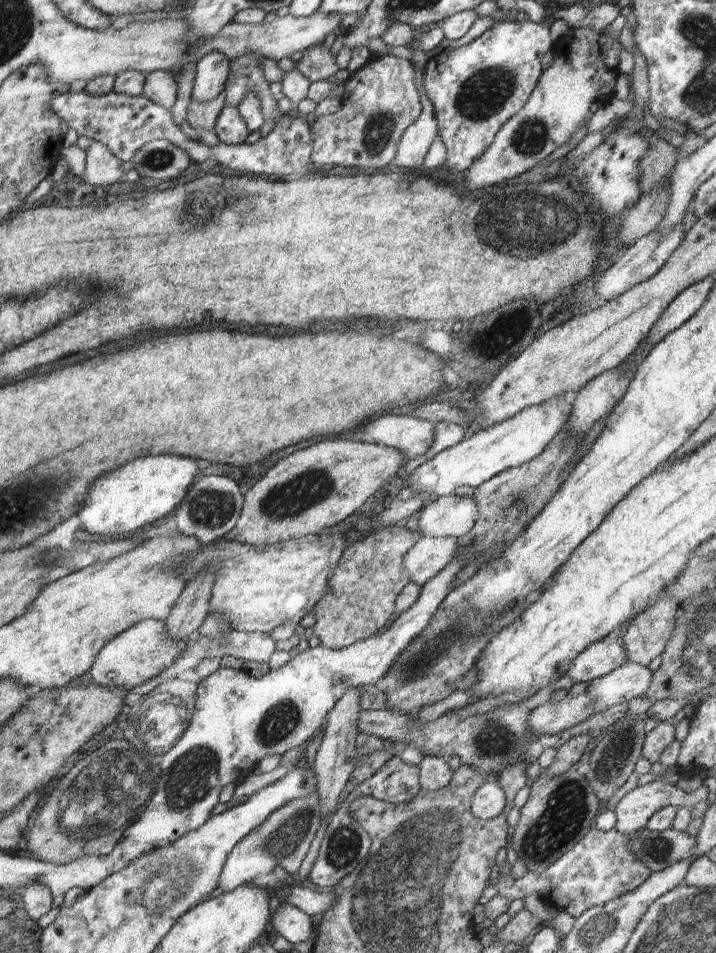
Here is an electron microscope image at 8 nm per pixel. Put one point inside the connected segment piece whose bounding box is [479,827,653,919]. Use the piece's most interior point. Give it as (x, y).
(599, 868)

